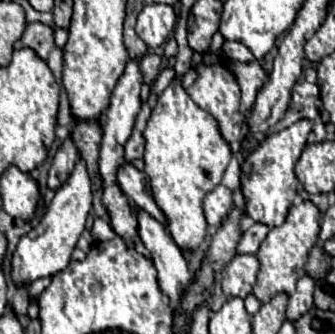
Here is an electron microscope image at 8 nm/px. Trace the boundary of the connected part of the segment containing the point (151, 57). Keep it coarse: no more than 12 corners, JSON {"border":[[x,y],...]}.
{"border":[[147,54],[139,64],[143,82],[153,84],[163,58]]}

